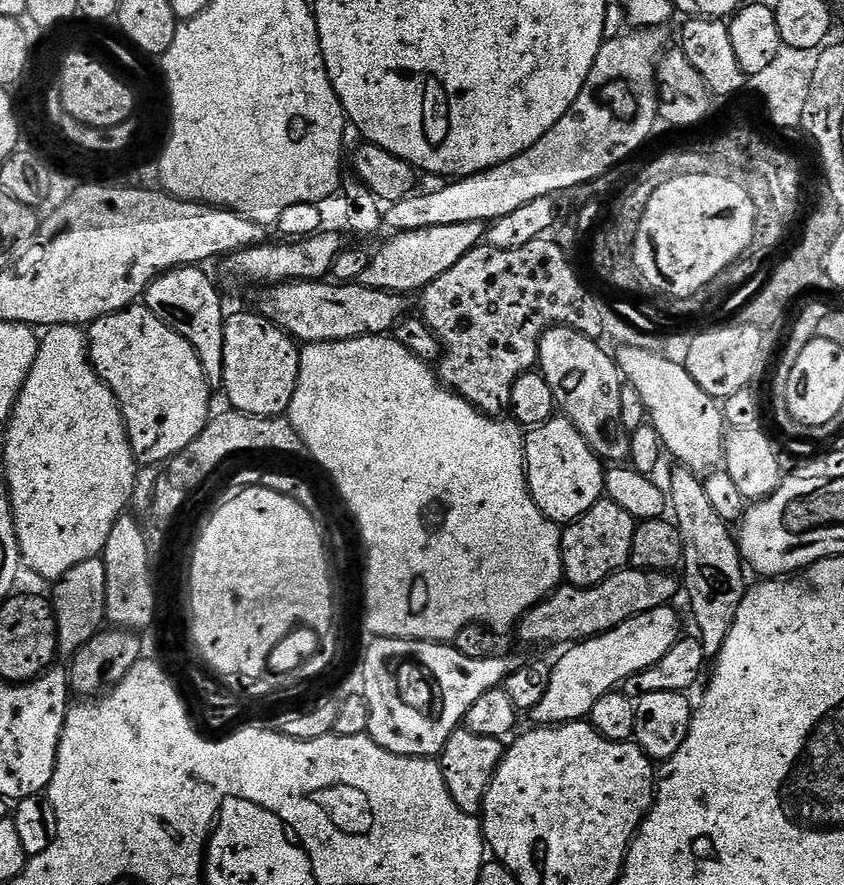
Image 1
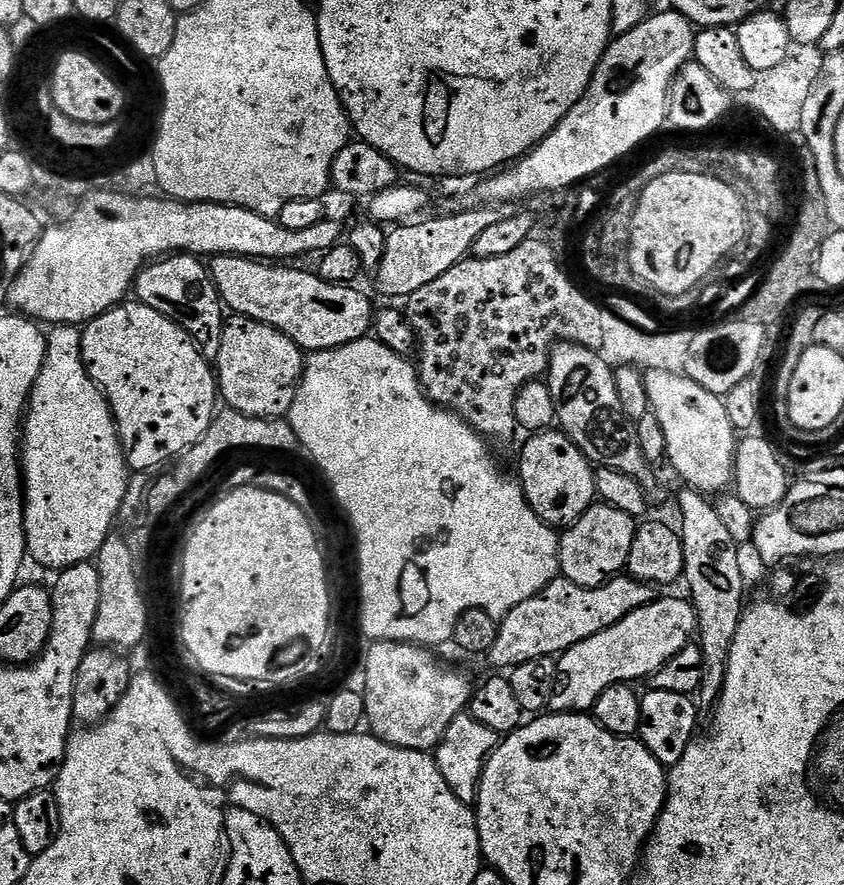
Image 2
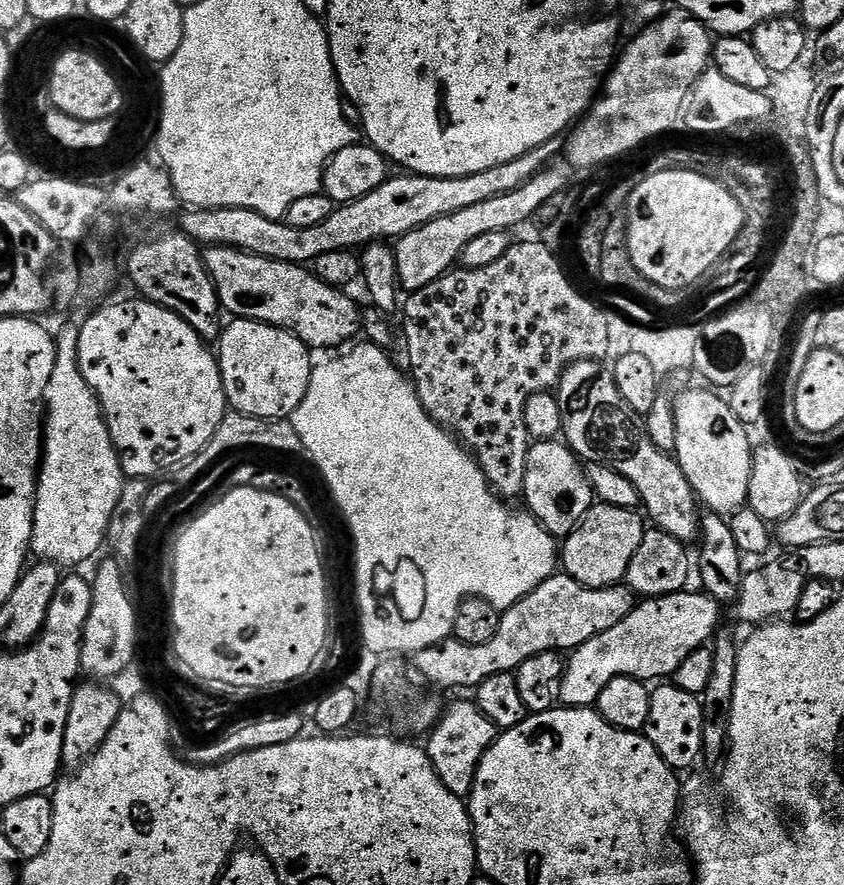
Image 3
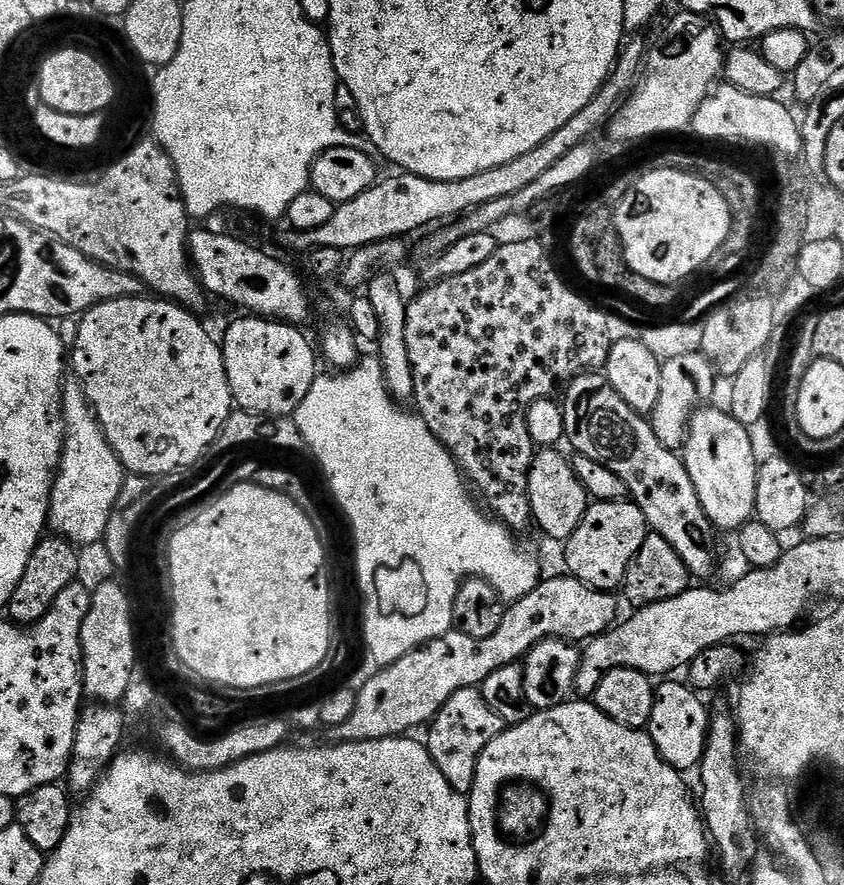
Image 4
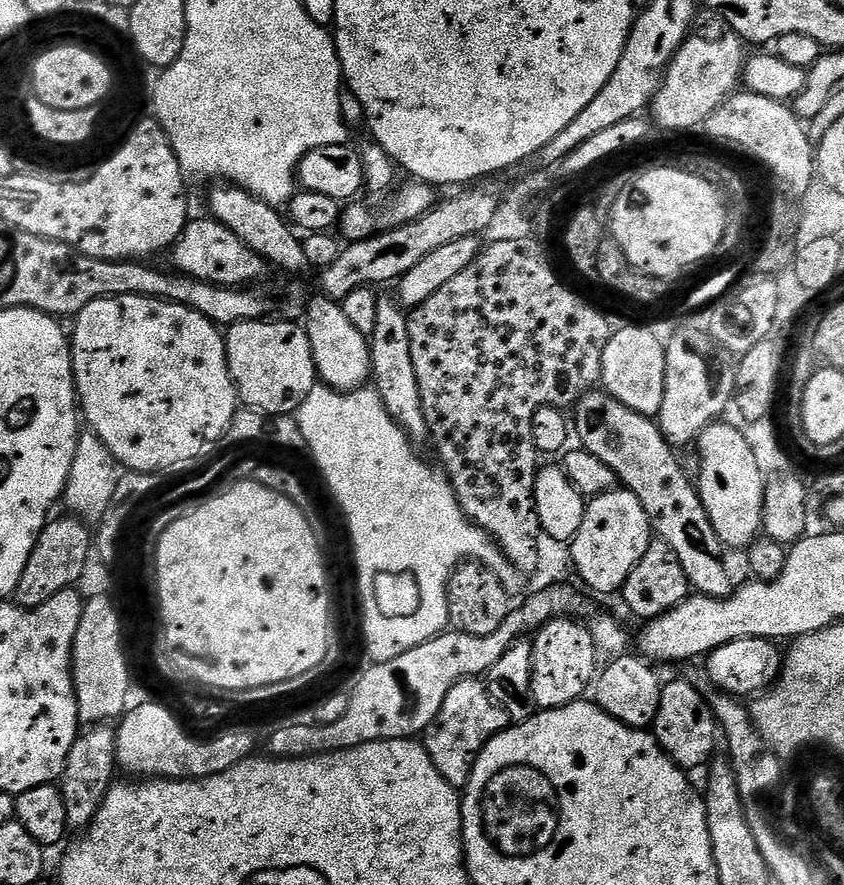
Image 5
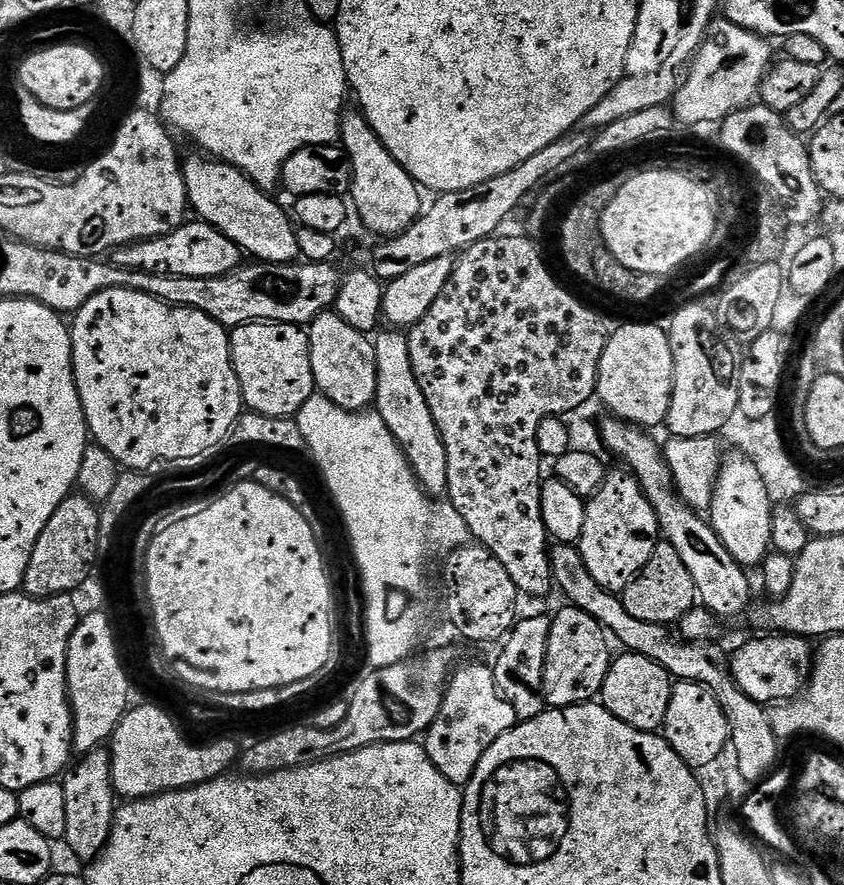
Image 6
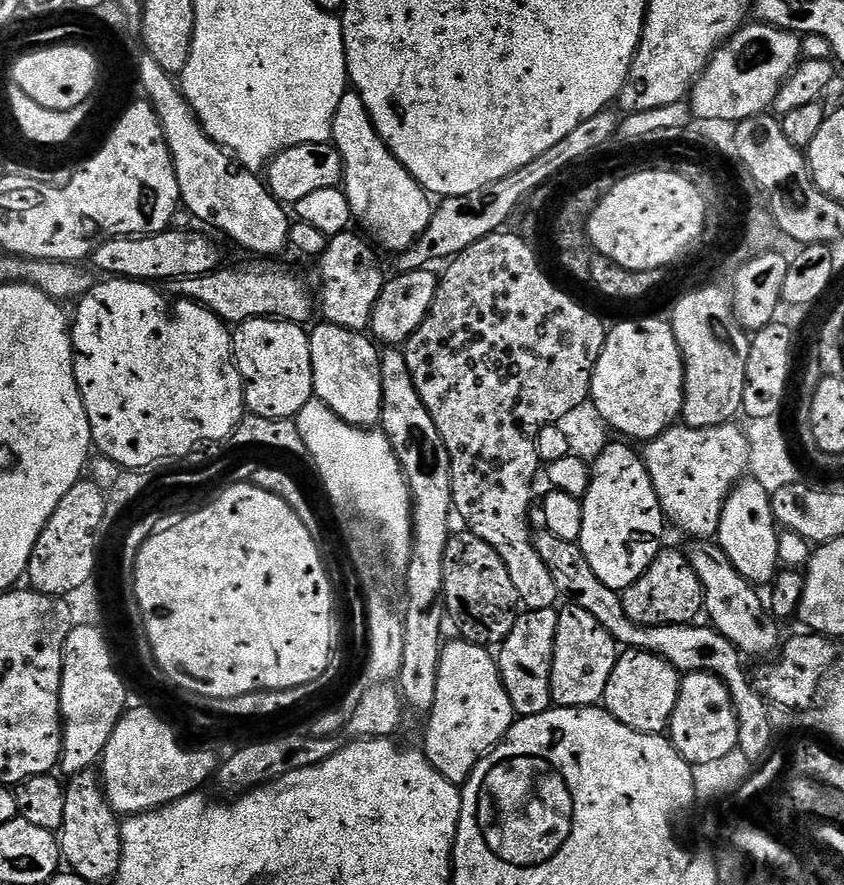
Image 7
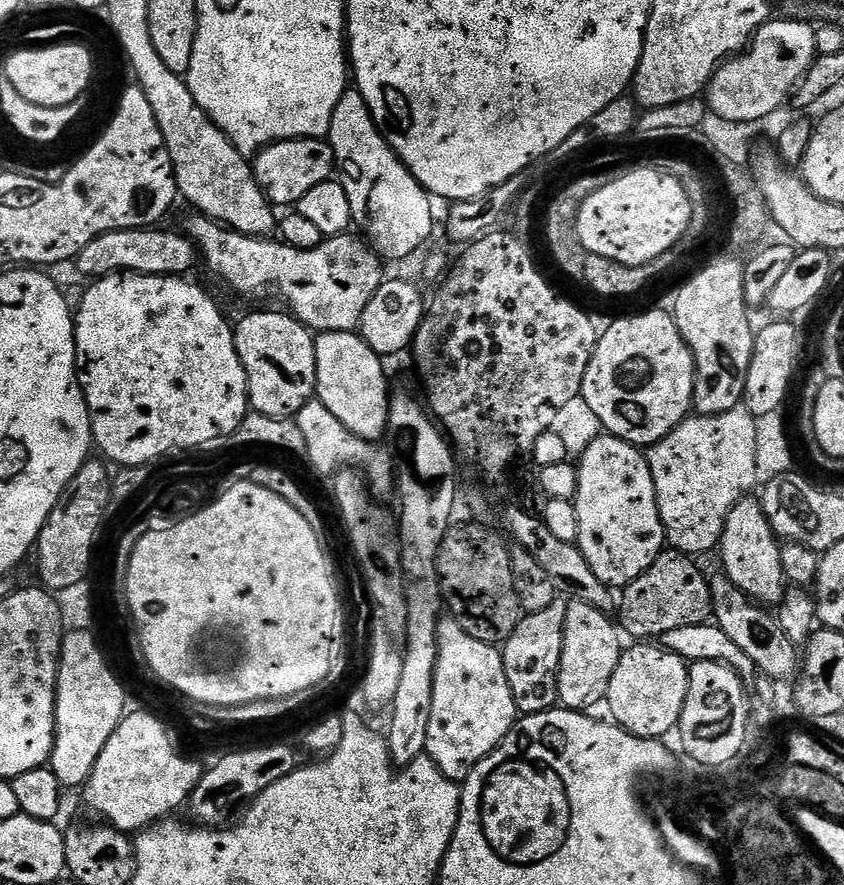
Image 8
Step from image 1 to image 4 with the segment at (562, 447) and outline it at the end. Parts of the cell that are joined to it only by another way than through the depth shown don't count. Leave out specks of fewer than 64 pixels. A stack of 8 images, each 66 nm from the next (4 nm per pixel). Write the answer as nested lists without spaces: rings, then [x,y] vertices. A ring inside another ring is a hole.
[[[555,447],[537,451],[532,457],[532,469],[528,475],[528,493],[535,527],[540,527],[552,540],[566,542],[578,530],[586,514],[590,497],[582,482],[574,474],[571,459],[556,452]]]

